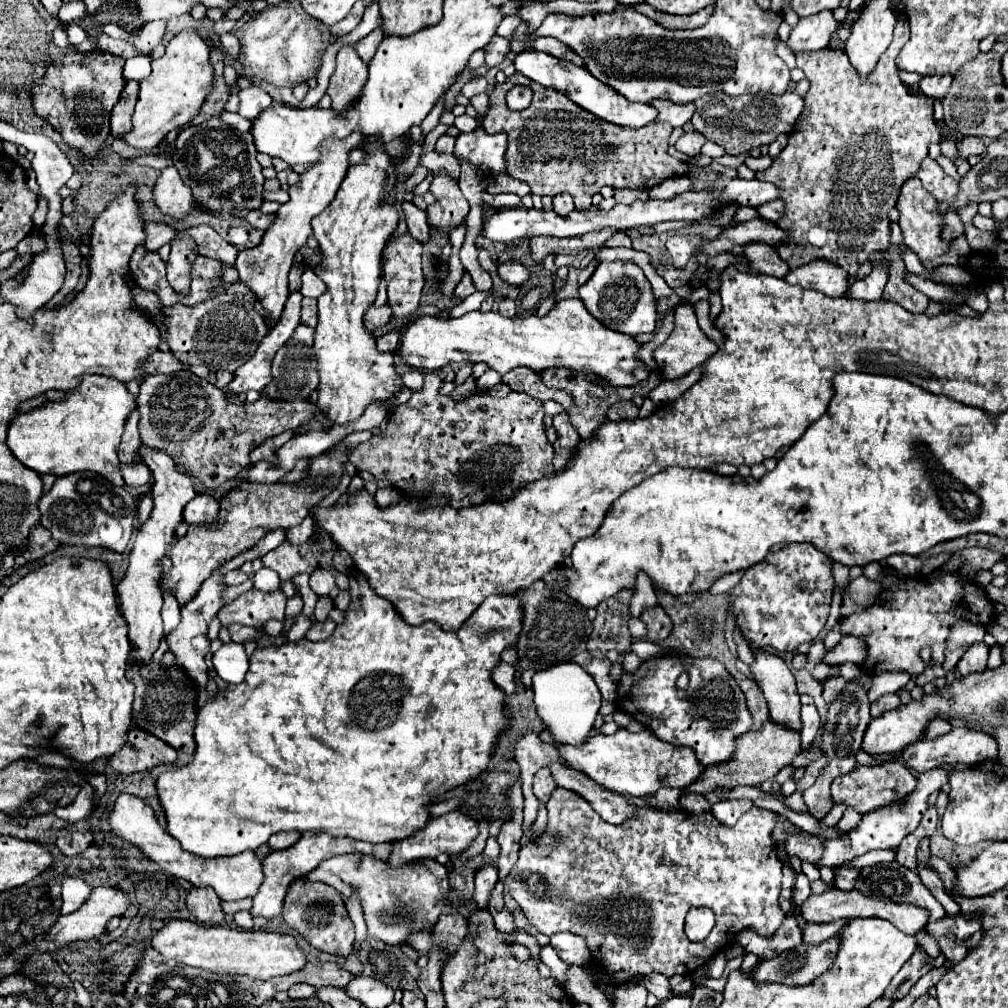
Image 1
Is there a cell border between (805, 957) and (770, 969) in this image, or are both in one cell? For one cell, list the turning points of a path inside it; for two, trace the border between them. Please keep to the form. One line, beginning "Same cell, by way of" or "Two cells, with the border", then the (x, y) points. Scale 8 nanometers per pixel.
Same cell, by way of (788, 966)

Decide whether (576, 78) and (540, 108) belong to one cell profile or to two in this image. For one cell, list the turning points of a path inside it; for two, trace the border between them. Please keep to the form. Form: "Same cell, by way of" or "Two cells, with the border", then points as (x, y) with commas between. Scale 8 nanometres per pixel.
Two cells, with the border (520, 74), (526, 76), (527, 79), (533, 80), (535, 83), (541, 84), (543, 87), (562, 92), (562, 94), (568, 97), (568, 100), (594, 115)

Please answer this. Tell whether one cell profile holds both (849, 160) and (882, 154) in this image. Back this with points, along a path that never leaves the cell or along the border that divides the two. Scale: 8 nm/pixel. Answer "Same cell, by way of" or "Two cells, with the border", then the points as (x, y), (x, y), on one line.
Same cell, by way of (860, 143)

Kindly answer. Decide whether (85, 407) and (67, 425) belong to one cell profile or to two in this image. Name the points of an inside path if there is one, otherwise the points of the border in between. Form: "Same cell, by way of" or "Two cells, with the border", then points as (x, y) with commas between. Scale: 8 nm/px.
Same cell, by way of (77, 416)

